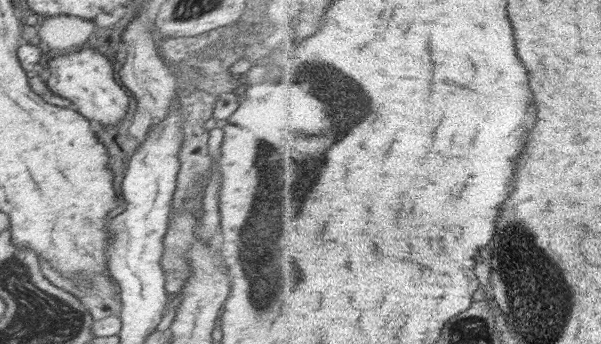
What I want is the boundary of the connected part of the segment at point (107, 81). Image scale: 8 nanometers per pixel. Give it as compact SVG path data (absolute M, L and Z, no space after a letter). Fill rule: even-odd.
M90 49L80 52L65 53L48 62L50 77L47 87L68 102L72 102L86 119L98 121L100 125L116 126L128 111L129 97L126 91L114 80L113 65L106 55Z

